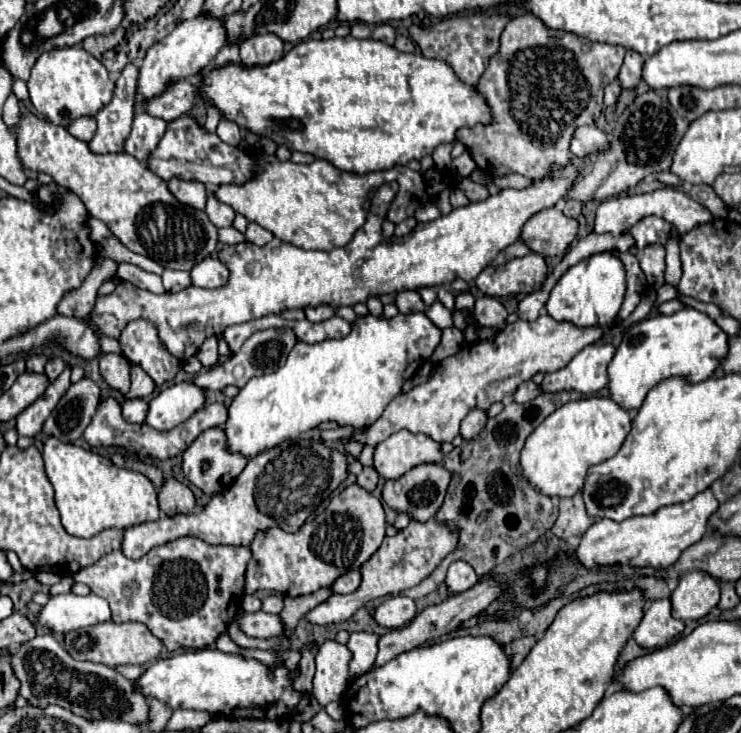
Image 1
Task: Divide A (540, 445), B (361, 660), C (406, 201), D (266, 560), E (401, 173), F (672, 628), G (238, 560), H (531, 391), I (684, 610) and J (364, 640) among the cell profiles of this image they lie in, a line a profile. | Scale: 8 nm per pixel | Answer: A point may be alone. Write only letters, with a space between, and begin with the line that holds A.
A
B J
C E
D
F
G
H
I

